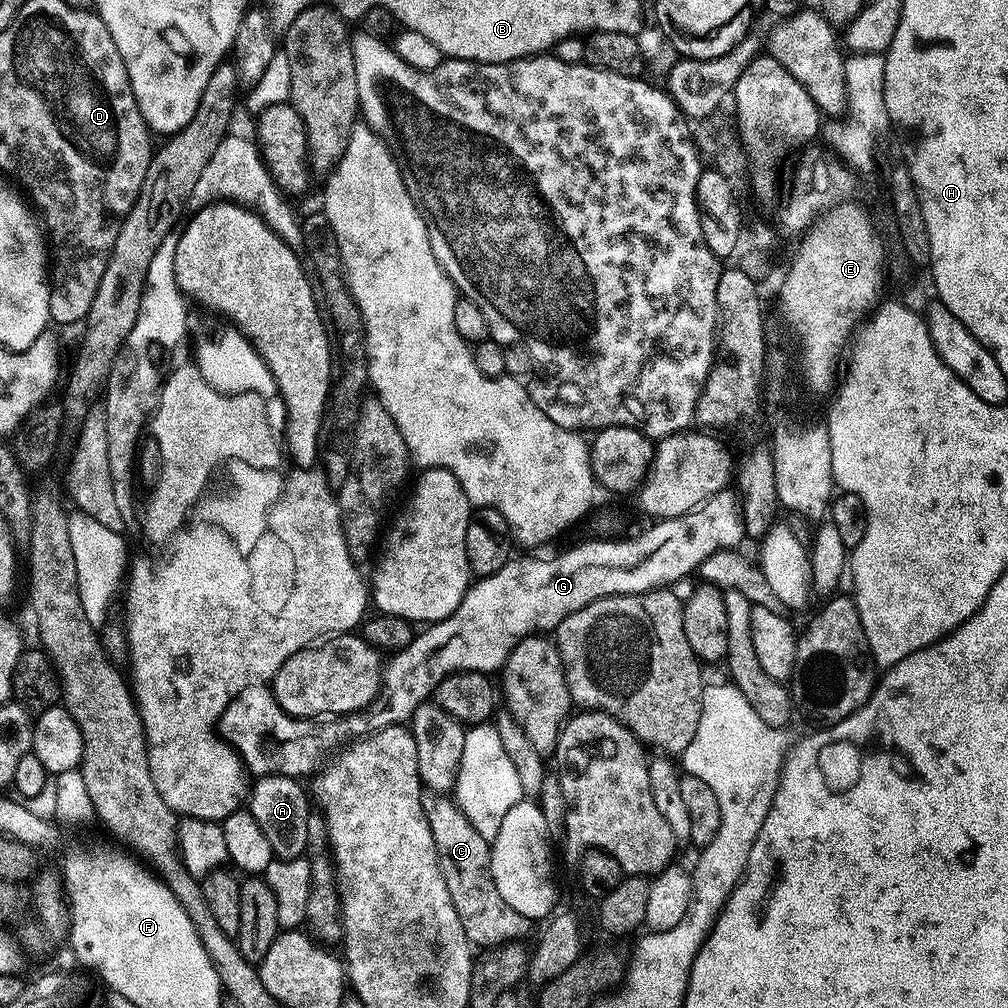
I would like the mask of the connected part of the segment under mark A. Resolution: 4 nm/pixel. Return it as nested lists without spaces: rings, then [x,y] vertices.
[[[262,776],[262,777],[259,777],[259,779],[255,781],[255,783],[256,785],[254,785],[253,788],[251,785],[250,795],[247,797],[247,800],[246,800],[246,808],[247,808],[247,811],[251,812],[252,817],[254,818],[254,822],[258,822],[258,827],[262,829],[262,835],[265,836],[265,838],[267,838],[267,840],[270,841],[270,850],[272,851],[273,857],[275,857],[275,859],[278,859],[278,860],[301,859],[301,857],[303,857],[305,853],[307,853],[308,851],[308,835],[306,834],[306,822],[308,821],[308,817],[310,815],[310,809],[308,809],[308,800],[310,804],[310,796],[309,796],[309,793],[308,793],[308,796],[306,793],[304,793],[304,788],[302,785],[300,785],[303,783],[301,783],[301,781],[297,779],[297,777],[295,776]]]

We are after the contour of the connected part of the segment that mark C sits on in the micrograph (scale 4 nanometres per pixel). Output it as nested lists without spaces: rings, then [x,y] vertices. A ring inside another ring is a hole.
[[[425,791],[420,797],[420,806],[424,811],[424,818],[430,826],[430,834],[434,838],[434,850],[438,854],[438,866],[442,870],[446,890],[450,892],[450,902],[454,902],[454,910],[458,910],[458,922],[462,922],[462,930],[466,934],[469,944],[487,949],[508,941],[523,941],[524,935],[530,928],[530,922],[522,914],[510,910],[510,906],[506,906],[506,902],[502,902],[502,894],[498,894],[498,890],[494,886],[492,871],[490,871],[492,849],[489,837],[478,834],[478,830],[474,830],[474,826],[470,826],[470,818],[466,818],[464,809],[451,795]]]

